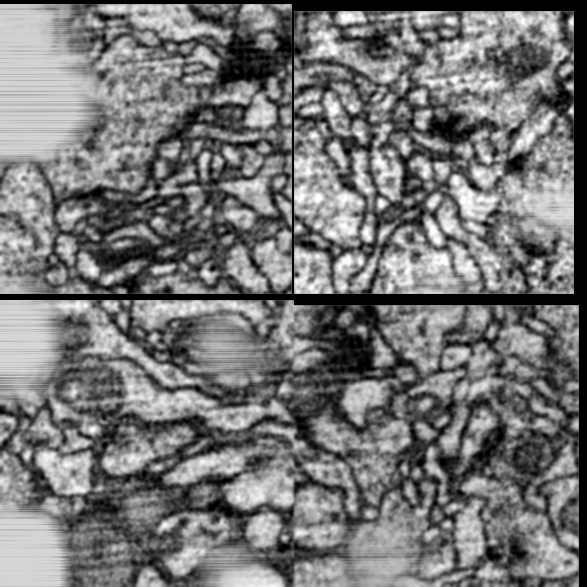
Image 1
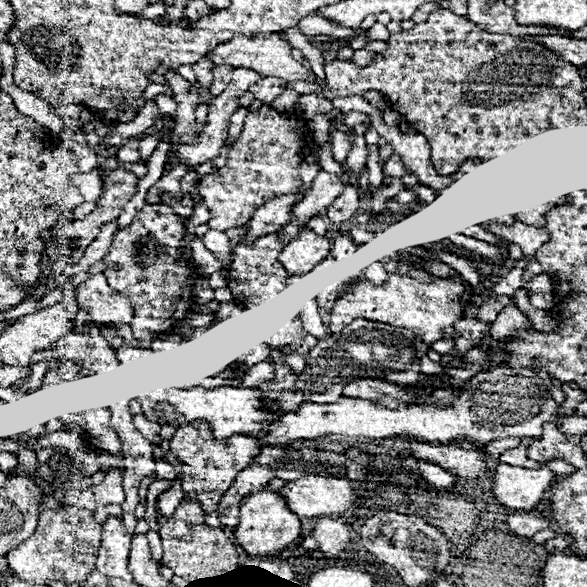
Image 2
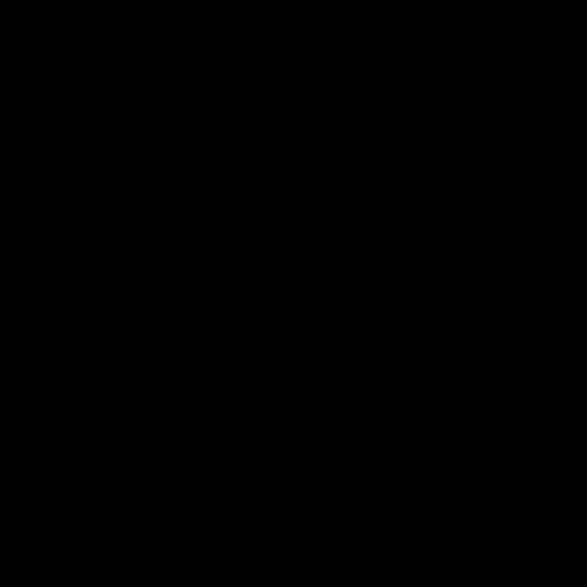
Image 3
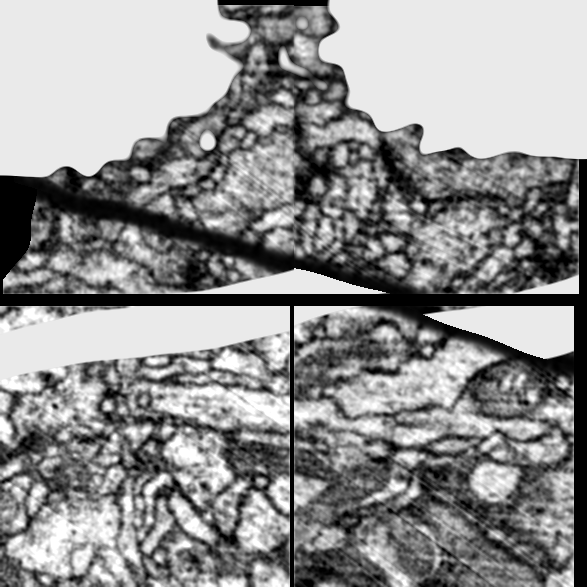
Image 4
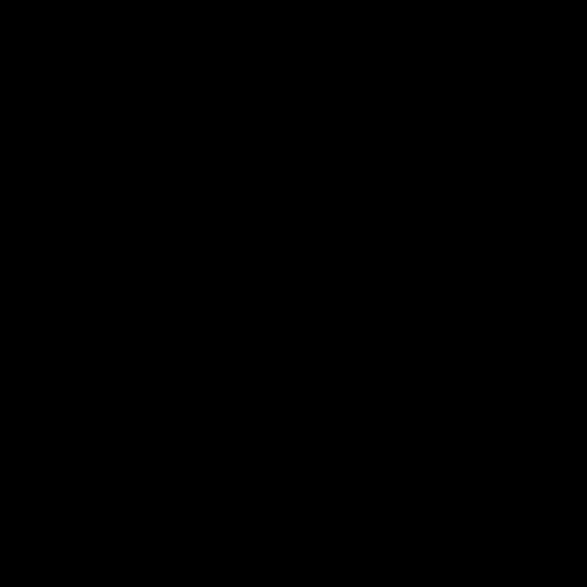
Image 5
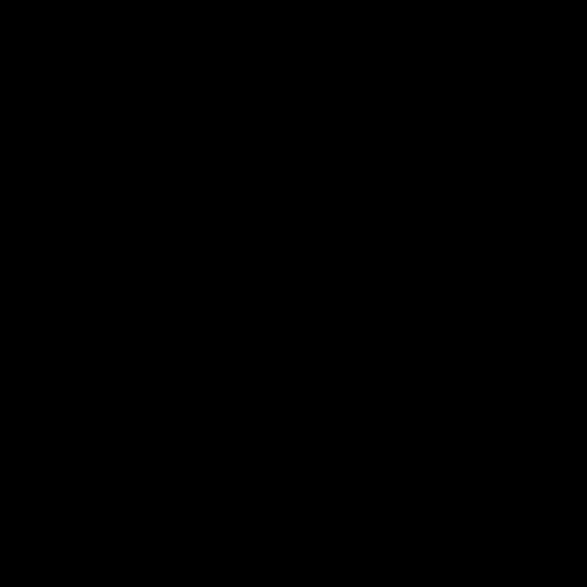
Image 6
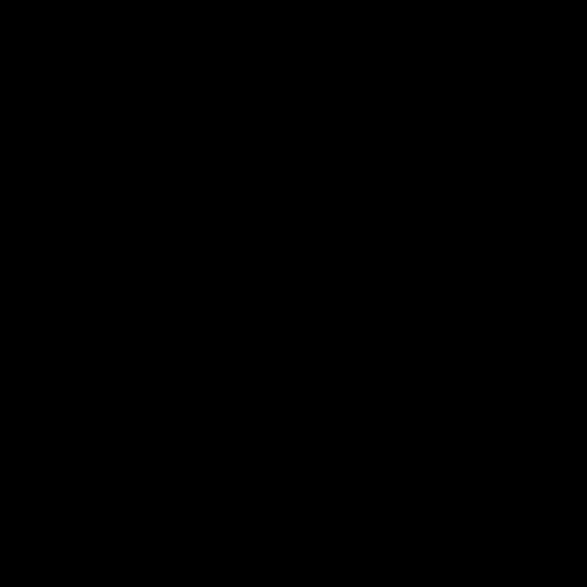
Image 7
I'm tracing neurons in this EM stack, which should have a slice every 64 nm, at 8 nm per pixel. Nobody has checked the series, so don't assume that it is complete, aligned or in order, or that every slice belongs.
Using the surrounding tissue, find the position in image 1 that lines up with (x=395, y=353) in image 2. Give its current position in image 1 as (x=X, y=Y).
(x=197, y=344)

